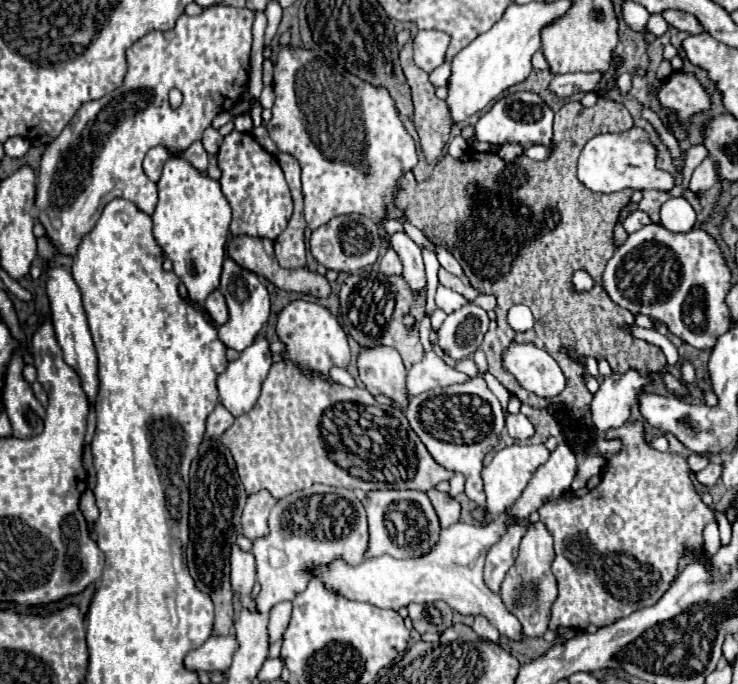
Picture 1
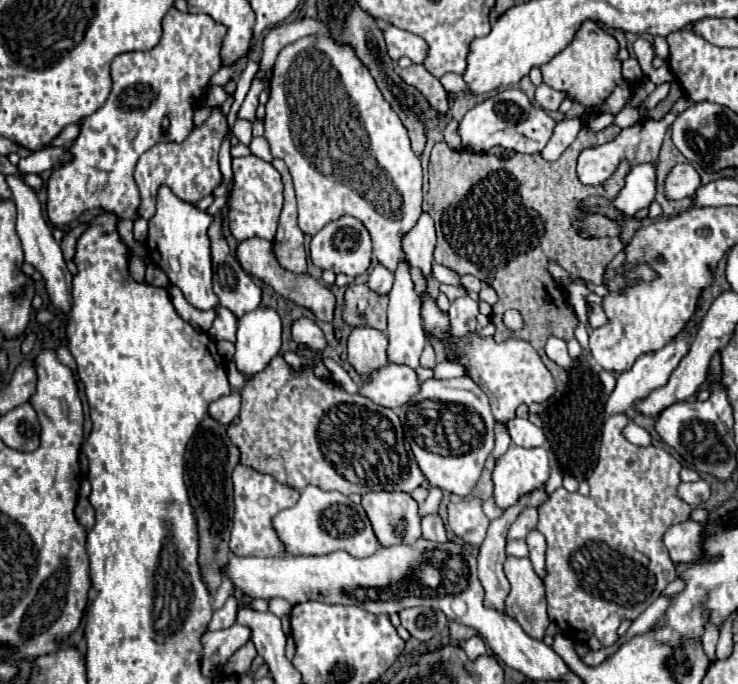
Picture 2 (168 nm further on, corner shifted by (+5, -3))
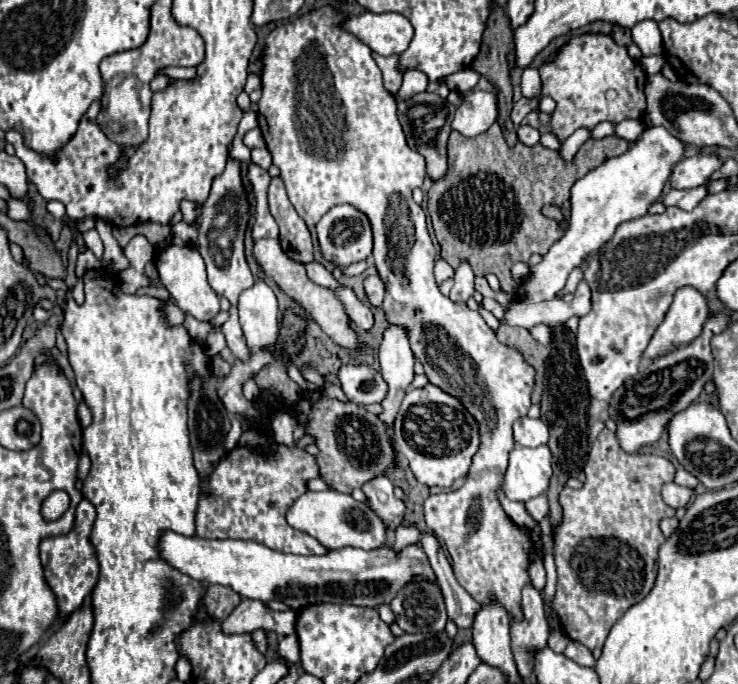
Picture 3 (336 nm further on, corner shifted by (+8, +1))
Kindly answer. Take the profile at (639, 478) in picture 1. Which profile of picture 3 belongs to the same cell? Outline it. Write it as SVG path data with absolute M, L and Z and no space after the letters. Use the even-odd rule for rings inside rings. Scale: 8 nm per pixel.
M606 427L598 433L592 443L588 463L586 463L586 483L582 489L564 487L558 495L562 507L562 521L552 527L554 533L554 559L558 569L556 595L552 601L554 611L560 617L564 633L586 645L588 649L602 647L612 625L636 603L640 603L654 587L658 549L664 545L666 537L660 531L660 521L664 517L674 517L676 509L664 503L662 485L674 479L674 465L660 455L652 453L626 453L616 435Z

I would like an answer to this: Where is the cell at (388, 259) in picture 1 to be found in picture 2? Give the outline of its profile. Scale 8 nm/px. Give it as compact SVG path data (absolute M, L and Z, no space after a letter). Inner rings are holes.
M377 265L373 269L373 273L369 275L369 283L367 283L375 293L379 295L389 295L391 287L393 287L393 273L387 271L383 265Z

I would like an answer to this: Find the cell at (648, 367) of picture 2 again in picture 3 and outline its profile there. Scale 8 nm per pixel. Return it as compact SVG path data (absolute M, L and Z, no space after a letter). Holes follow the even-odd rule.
M682 287L676 291L664 321L658 325L642 357L654 361L662 355L686 347L700 335L708 313L710 309L706 297L692 287Z

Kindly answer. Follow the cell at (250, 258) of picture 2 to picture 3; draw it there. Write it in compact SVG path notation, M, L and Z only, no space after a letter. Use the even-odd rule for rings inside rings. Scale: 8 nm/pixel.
M258 239L258 241L254 241L252 253L254 253L254 259L258 261L258 265L264 269L264 273L270 275L288 297L292 297L298 305L302 305L312 315L312 319L322 327L322 331L328 337L332 337L334 343L338 343L342 347L358 347L360 345L356 341L354 331L348 325L348 315L344 313L344 305L336 297L336 293L332 289L326 289L326 287L320 287L320 285L312 283L306 275L304 265L296 263L296 261L288 259L288 255L284 255L278 239Z

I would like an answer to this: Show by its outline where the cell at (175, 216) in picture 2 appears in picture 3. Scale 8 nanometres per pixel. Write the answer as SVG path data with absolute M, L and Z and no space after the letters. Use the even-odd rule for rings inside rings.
M166 245L160 247L156 257L154 257L156 269L160 273L160 281L164 283L164 287L174 295L176 305L184 311L190 313L192 317L200 319L200 321L210 321L218 311L220 311L220 301L218 295L212 291L212 287L206 281L206 267L204 267L204 259L198 253L198 249L194 245Z

